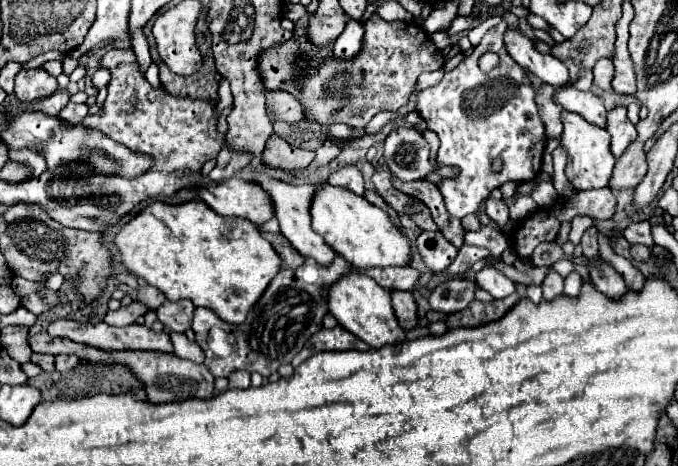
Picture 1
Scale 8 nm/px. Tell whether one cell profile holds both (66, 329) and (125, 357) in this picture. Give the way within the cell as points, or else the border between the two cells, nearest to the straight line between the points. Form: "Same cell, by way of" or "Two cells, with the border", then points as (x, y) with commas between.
Two cells, with the border (45, 333), (54, 338), (71, 340), (75, 343), (98, 347), (105, 351), (158, 351), (161, 353), (174, 353)

